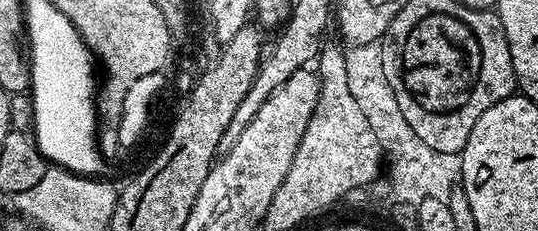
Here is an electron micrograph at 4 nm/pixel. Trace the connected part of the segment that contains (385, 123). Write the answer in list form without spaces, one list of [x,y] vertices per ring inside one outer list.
[[[351,51],[347,53],[347,74],[351,82],[349,83],[349,91],[353,91],[353,99],[357,99],[357,104],[361,106],[361,111],[365,111],[365,119],[369,119],[369,127],[373,127],[373,135],[377,135],[379,146],[383,148],[383,156],[389,162],[389,169],[391,165],[391,197],[401,203],[411,203],[419,205],[421,199],[441,199],[442,201],[449,201],[451,197],[451,190],[456,188],[457,182],[461,177],[461,157],[458,153],[438,153],[433,151],[433,147],[428,147],[426,143],[421,143],[421,139],[417,139],[417,135],[413,135],[413,127],[409,127],[409,123],[405,123],[405,115],[401,115],[401,107],[397,107],[397,99],[393,95],[393,87],[389,87],[389,83],[383,79],[383,68],[377,59],[363,62],[359,61],[358,52]]]

